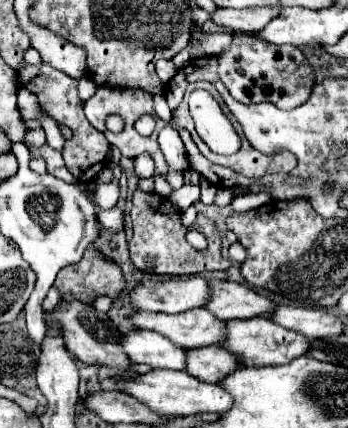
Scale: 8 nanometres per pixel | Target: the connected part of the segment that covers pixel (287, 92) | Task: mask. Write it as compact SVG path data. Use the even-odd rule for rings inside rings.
M252 34L232 36L232 44L218 56L218 76L238 102L272 102L282 110L300 106L314 86L314 70L300 50L294 46L276 46Z

